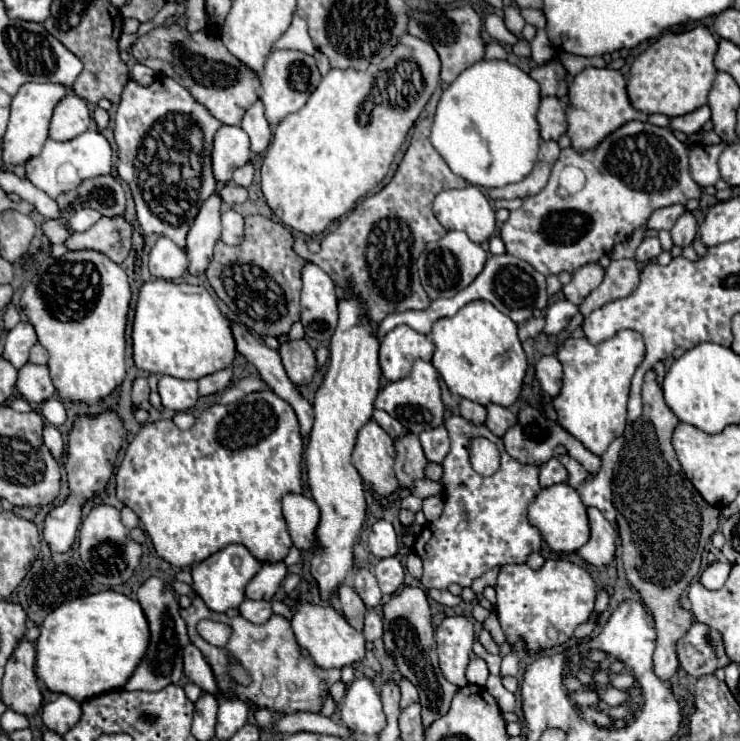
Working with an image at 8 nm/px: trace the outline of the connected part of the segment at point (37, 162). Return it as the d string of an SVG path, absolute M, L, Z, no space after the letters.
M85 131L83 135L65 143L47 139L41 155L29 159L25 163L25 169L27 169L27 177L35 187L43 189L49 197L57 199L59 193L75 189L83 179L107 175L111 171L111 165L113 165L113 149L109 141L99 131Z

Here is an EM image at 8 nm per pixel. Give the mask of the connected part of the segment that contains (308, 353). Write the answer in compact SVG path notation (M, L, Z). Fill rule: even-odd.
M289 341L279 347L279 355L283 359L283 367L287 371L287 377L293 385L309 385L313 379L313 373L317 369L315 353L309 347L307 341Z

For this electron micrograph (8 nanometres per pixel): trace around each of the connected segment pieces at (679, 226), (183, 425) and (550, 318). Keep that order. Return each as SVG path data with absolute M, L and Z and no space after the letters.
M685 213L677 219L675 227L671 229L671 239L673 239L673 245L677 247L687 247L691 245L693 237L695 237L695 229L697 229L697 221L693 219L691 213Z
M178 412L175 414L173 421L178 428L187 430L194 425L196 418L188 412Z
M565 299L549 305L549 307L547 307L547 313L545 313L547 323L545 323L545 329L543 329L543 331L545 331L547 335L559 335L559 333L569 325L571 317L573 317L577 311L579 311L579 307L573 305L573 303L569 303L569 301L565 301Z

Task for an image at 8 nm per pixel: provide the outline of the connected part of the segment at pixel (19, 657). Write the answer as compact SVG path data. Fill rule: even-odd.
M23 639L9 659L3 677L1 701L26 716L31 716L42 707L43 695L35 675L35 647Z

